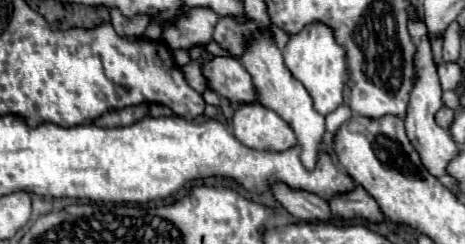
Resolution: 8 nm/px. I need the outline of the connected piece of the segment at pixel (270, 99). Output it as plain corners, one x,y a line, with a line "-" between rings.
256,28
252,32
252,38
246,44
240,62
248,70
248,74
252,76
252,82
258,90
258,102
262,106
274,110
280,118
284,118
290,124
290,128
294,130
294,134
298,138
298,144
300,144
300,160
308,170
312,170
314,164
316,164
316,158
318,158
318,150
320,150
318,146
322,144
322,134
326,130
324,128
324,116
314,110
308,90
284,66
282,52
276,46
270,30

